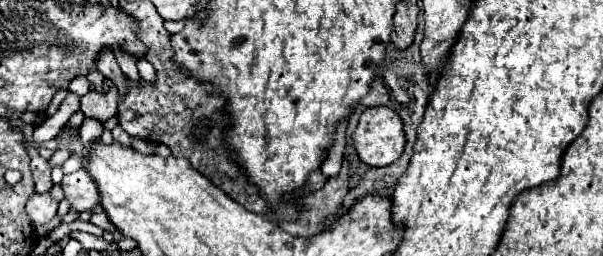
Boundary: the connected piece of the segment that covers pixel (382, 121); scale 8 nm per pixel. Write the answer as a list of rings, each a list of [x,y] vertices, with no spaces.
[[[368,107],[352,135],[354,149],[368,167],[392,165],[404,151],[402,119],[388,107]]]

